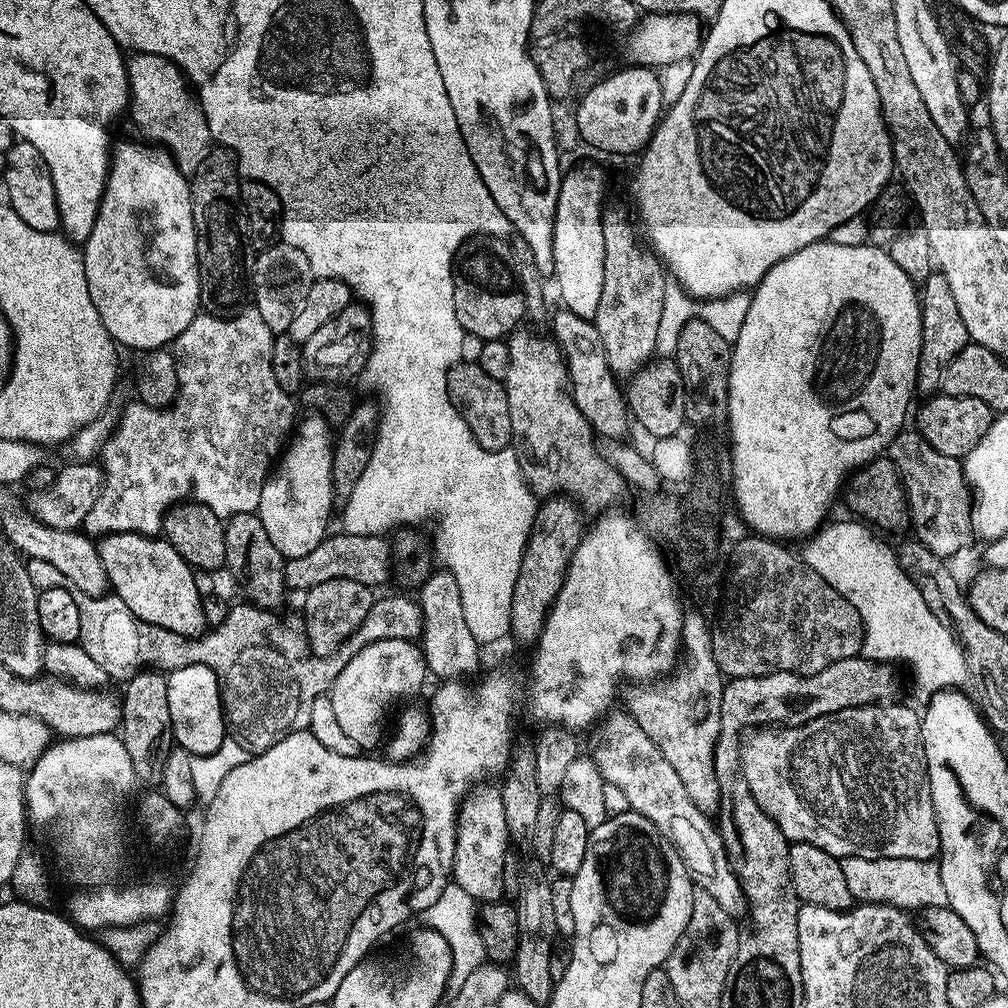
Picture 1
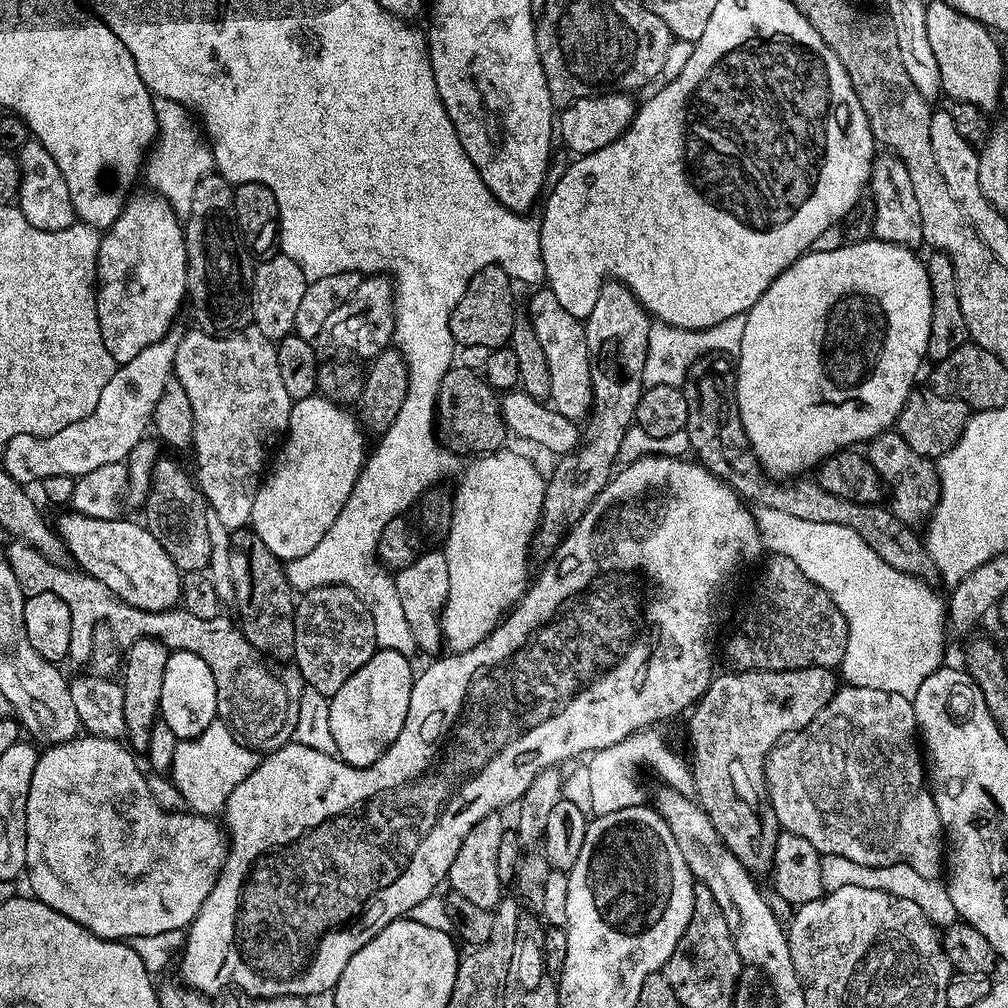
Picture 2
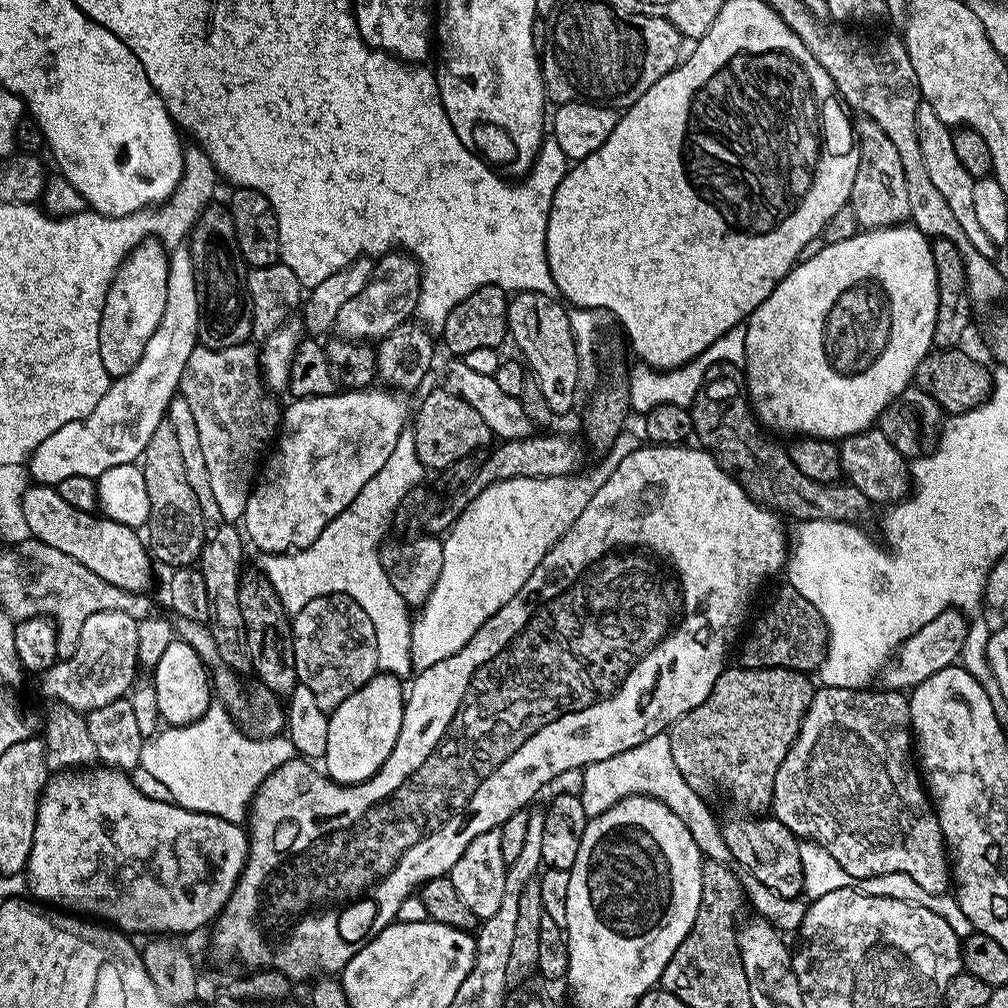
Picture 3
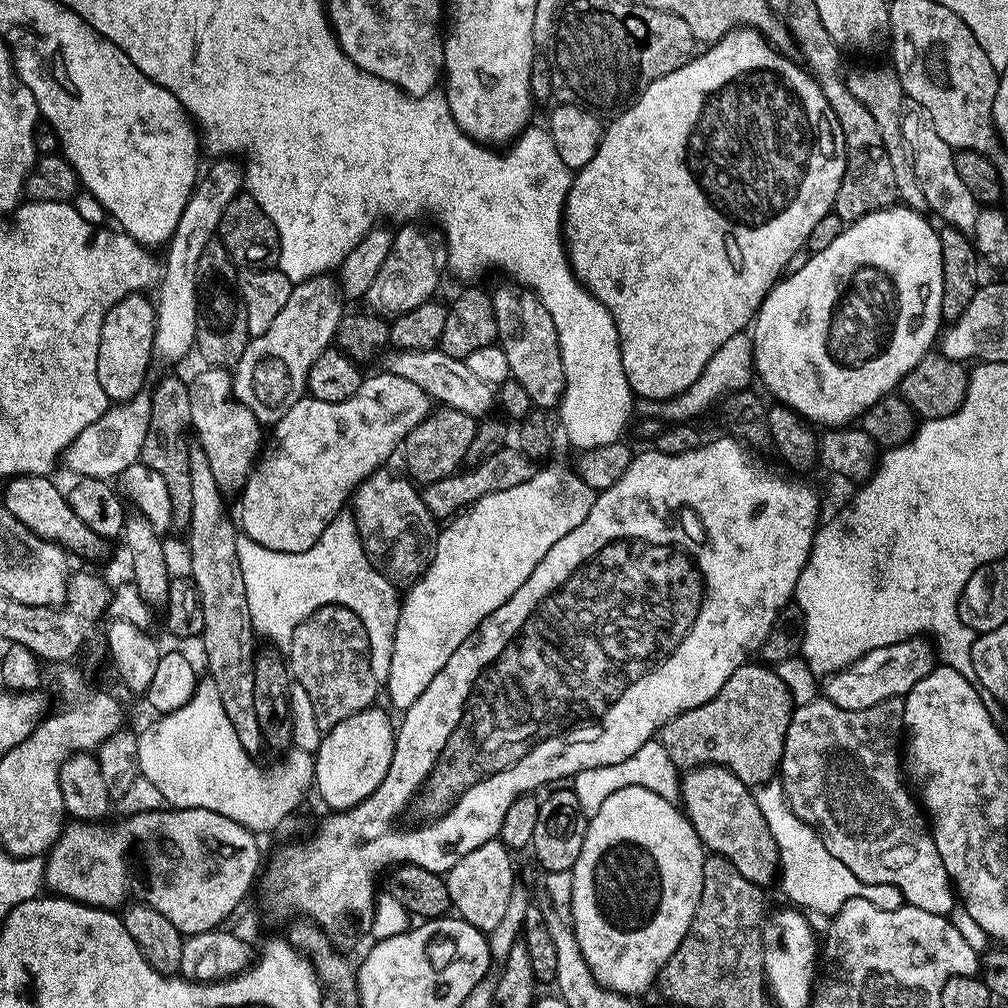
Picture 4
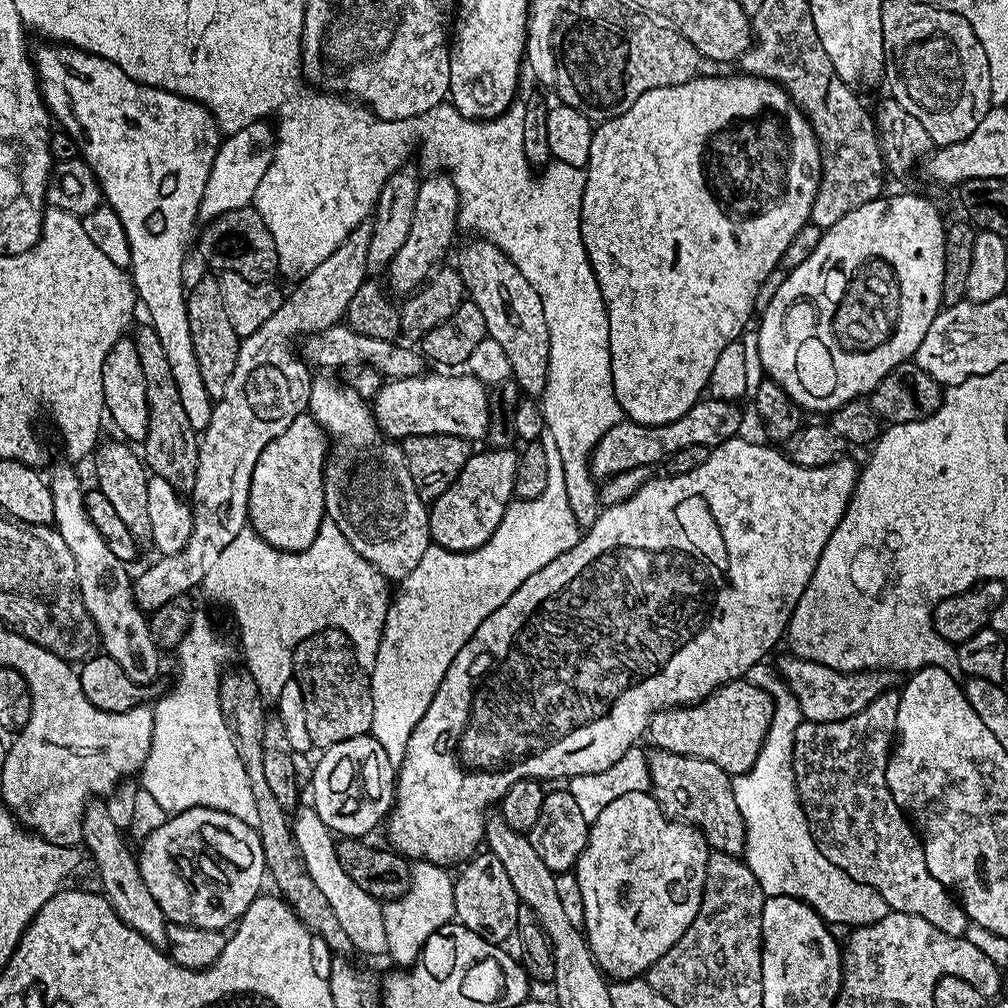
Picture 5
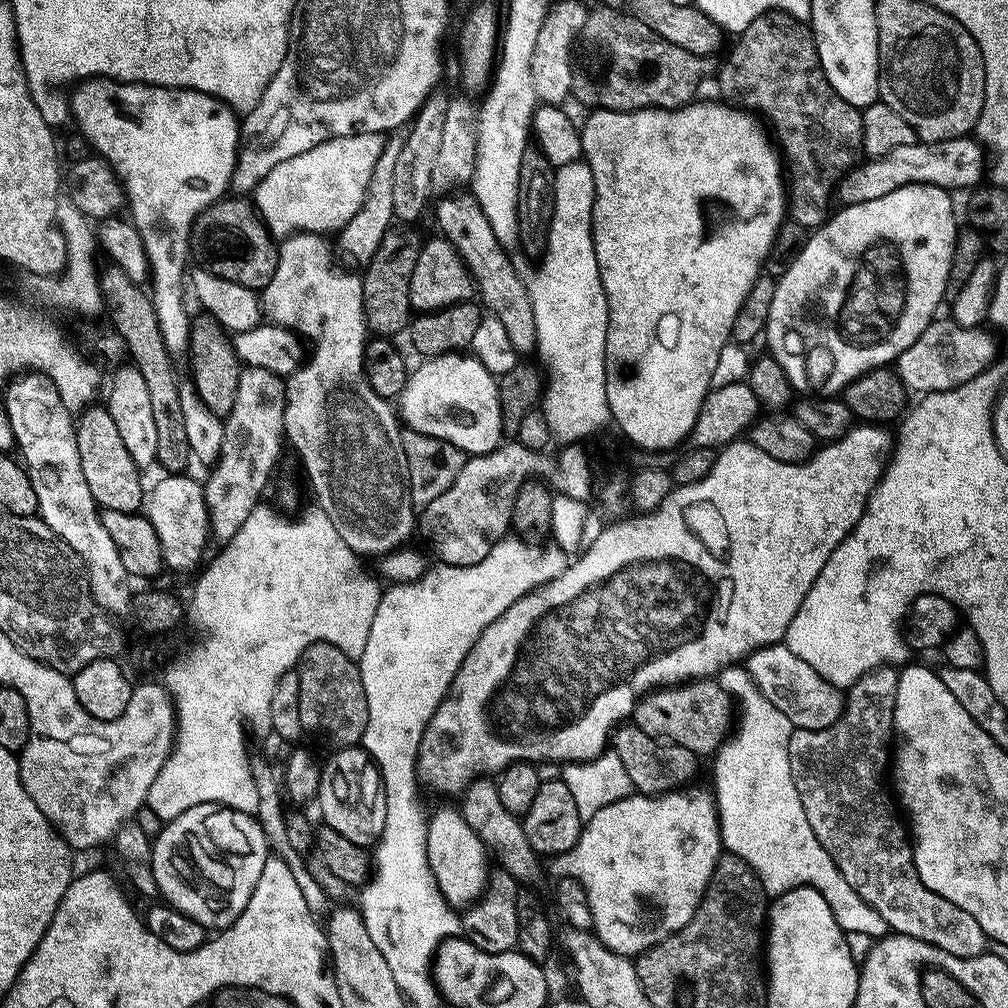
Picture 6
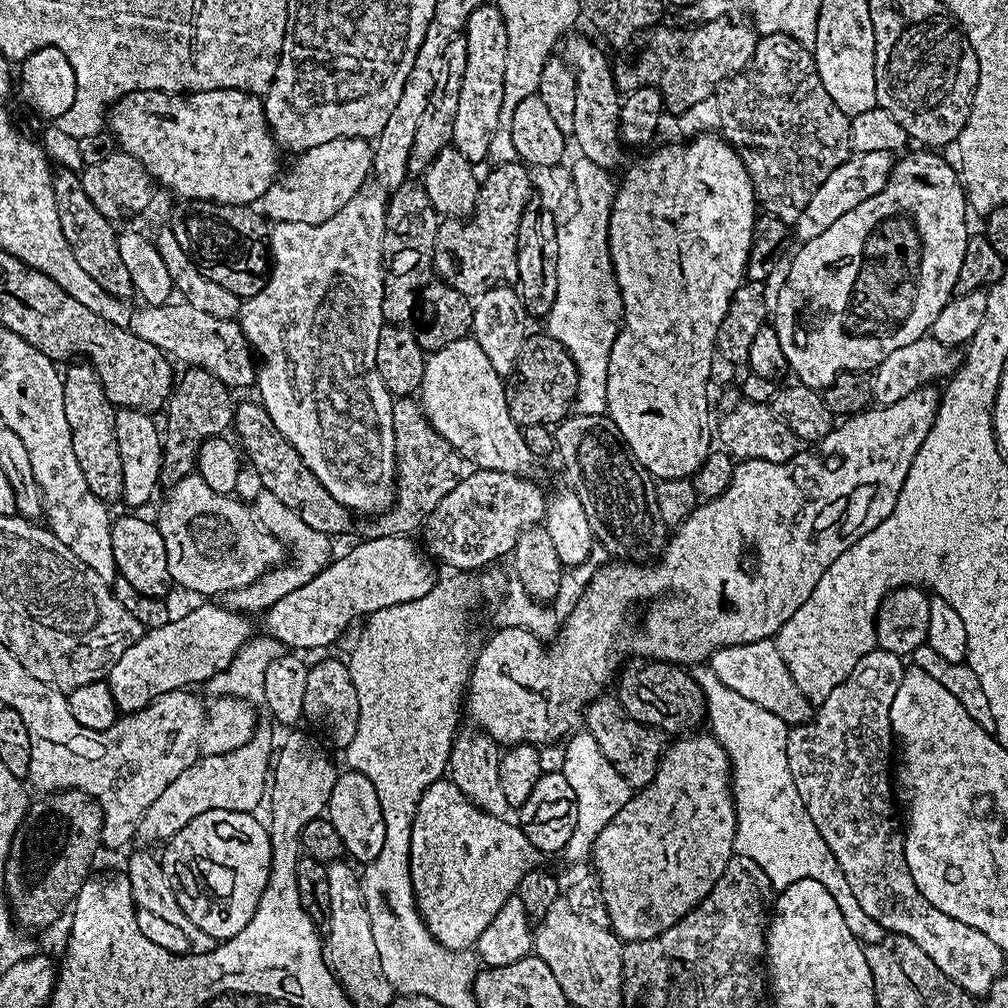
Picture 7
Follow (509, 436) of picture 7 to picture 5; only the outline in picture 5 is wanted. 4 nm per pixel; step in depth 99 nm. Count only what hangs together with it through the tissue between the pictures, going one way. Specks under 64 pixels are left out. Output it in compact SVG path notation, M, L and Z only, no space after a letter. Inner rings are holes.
M421 374L381 383L371 401L376 425L389 439L402 442L408 436L460 436L469 442L484 438L488 432L489 389L478 378L461 376L428 376Z

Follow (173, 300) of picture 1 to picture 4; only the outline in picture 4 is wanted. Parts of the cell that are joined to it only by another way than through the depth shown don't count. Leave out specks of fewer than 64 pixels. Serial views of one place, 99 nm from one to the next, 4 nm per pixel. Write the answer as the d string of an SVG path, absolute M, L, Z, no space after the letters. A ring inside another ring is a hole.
M144 294L122 298L104 314L102 334L98 342L98 382L109 401L133 400L145 391L144 379L148 367L154 361L154 334L156 333L156 310L151 299Z

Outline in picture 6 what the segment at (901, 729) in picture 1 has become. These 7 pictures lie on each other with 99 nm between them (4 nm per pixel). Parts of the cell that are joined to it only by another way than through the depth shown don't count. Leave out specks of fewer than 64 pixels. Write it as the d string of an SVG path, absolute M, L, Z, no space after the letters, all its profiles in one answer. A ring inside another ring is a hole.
M892 666L870 670L847 689L844 713L832 726L822 730L795 729L789 744L790 771L815 838L836 863L850 887L880 915L885 925L892 927L889 929L893 933L907 936L913 941L925 940L952 956L983 956L986 952L984 931L978 922L974 922L974 918L970 918L970 914L966 914L966 910L946 902L946 898L934 894L919 881L902 882L910 880L913 871L912 844L909 833L908 836L904 833L896 817L898 808L889 789L888 792L884 789L884 776L886 780L890 768L888 743L894 740L892 715L899 677L899 671Z

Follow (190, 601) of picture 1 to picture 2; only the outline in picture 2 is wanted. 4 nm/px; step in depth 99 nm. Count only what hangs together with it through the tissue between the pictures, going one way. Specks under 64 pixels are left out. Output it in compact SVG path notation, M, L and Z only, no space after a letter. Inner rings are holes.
M64 510L54 527L68 548L75 567L92 575L112 590L121 600L138 610L166 611L180 604L180 569L170 562L170 554L162 550L158 538L143 523L125 518L103 520Z

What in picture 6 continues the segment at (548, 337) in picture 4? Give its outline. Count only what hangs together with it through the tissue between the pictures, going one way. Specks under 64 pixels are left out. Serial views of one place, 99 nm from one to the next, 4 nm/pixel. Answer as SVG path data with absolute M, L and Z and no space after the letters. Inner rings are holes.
M452 190L436 204L436 224L440 227L439 235L460 252L460 257L472 275L478 289L483 307L506 326L510 342L514 342L517 354L524 354L537 347L536 327L534 326L534 306L528 293L525 277L520 277L518 269L508 257L509 249L500 243L494 234L482 206L478 206L475 196L468 190Z

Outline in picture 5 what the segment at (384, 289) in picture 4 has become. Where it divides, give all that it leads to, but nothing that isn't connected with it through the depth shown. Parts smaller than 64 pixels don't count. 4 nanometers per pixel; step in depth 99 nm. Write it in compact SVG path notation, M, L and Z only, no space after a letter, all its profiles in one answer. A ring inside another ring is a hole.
M447 174L428 175L432 176L420 180L418 198L414 198L414 218L410 221L410 234L406 238L406 243L402 245L402 250L398 250L398 254L394 254L386 269L387 287L400 298L415 292L427 281L437 265L443 261L440 259L447 254L452 239L455 238L456 232L458 233L460 195L452 177Z

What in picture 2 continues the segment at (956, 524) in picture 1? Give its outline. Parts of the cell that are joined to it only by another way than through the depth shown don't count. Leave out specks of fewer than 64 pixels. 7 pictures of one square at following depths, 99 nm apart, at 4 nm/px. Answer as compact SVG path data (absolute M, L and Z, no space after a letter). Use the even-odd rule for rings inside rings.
M889 430L867 441L866 455L874 470L880 475L880 483L886 493L887 507L909 526L923 525L940 501L940 474L937 465L927 456L914 454L910 446L896 431Z

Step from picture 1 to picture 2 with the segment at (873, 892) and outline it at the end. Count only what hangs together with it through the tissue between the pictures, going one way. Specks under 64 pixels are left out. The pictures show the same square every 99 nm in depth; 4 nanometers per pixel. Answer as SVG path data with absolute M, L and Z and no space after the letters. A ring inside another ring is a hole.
M821 855L822 882L825 889L842 886L866 886L866 890L882 890L894 894L898 898L910 898L910 902L918 902L928 919L937 926L957 923L956 907L950 898L947 887L939 879L922 877L908 864L884 864L881 868L862 866L858 862L850 862L847 858Z

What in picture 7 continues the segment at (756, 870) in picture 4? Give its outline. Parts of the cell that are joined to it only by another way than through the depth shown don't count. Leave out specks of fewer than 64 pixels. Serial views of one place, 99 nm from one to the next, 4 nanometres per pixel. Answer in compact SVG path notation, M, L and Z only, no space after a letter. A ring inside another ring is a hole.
M600 698L587 709L586 730L598 742L598 750L606 754L606 758L626 778L626 782L634 790L645 788L660 771L660 762L666 751L661 733L657 729L647 725L639 724L621 706L619 699L604 700Z

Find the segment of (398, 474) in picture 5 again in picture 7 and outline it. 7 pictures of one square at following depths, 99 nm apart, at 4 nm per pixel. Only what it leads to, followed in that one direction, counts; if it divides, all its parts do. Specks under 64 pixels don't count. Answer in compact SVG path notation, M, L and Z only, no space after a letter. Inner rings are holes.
M365 182L360 189L330 218L319 222L307 220L282 220L273 223L267 239L270 249L270 271L264 282L264 289L247 297L240 305L238 321L245 338L253 349L260 348L260 356L265 360L258 368L255 387L260 388L260 400L264 403L263 415L267 416L271 427L281 432L283 443L294 446L299 463L305 464L322 482L322 486L342 507L353 513L374 512L383 514L396 502L396 447L394 446L394 422L392 421L393 395L386 390L376 369L378 354L378 334L386 327L382 314L382 286L384 285L384 231L388 217L389 193L381 184Z

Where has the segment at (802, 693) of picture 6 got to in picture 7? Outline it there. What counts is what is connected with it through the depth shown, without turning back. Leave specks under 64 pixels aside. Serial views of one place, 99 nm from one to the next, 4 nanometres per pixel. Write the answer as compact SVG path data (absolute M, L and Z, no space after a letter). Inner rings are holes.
M760 639L758 642L733 644L730 647L720 648L712 653L708 663L728 688L759 704L764 710L772 712L789 727L800 727L813 719L814 706L798 690L798 684L794 682L793 676L782 662L781 652L773 639Z

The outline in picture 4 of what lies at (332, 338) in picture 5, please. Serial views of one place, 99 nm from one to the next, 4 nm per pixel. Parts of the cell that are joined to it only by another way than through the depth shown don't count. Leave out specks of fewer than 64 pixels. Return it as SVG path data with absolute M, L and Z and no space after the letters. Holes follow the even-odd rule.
M439 348L430 351L391 349L381 357L381 362L383 371L409 379L410 382L421 387L429 399L443 407L461 410L462 413L477 420L483 419L493 411L491 410L492 406L494 408L493 385L475 377L462 360L451 358Z

